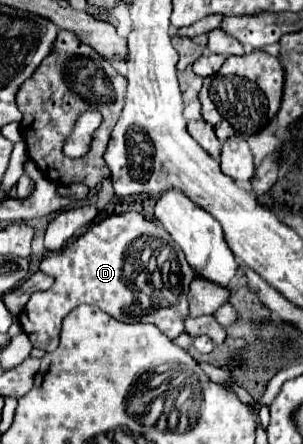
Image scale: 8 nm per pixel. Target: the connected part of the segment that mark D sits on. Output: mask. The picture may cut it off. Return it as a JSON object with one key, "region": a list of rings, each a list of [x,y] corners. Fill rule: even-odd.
{"region":[[[140,212],[112,214],[78,240],[68,244],[62,252],[50,254],[50,260],[40,262],[40,272],[46,272],[54,278],[52,288],[46,292],[34,292],[18,316],[22,330],[30,338],[34,348],[52,352],[58,348],[58,336],[62,320],[80,304],[92,304],[122,322],[150,322],[158,326],[170,340],[178,338],[184,332],[184,318],[188,316],[188,284],[192,282],[192,270],[180,250],[180,246],[166,234],[166,230],[148,220]],[[154,256],[164,256],[166,264],[158,266],[162,280],[138,282],[140,272],[148,270],[148,262]]]}

